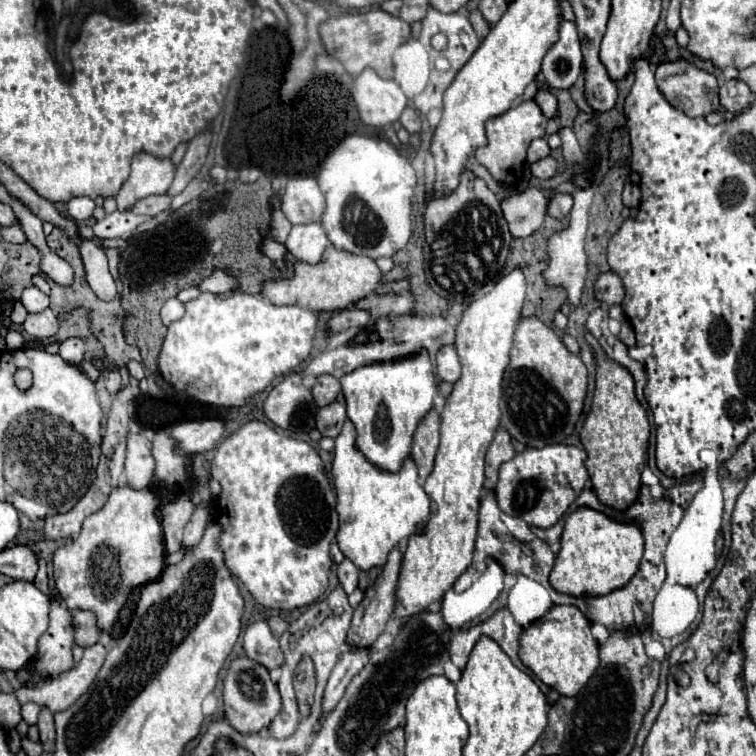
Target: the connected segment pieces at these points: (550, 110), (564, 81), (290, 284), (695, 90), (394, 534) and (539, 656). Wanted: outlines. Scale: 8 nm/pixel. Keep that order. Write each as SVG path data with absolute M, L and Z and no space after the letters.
M537 90L537 94L535 94L533 100L539 104L543 116L547 116L547 118L557 116L557 108L559 108L559 106L557 106L555 94L551 94L549 90Z
M563 20L559 28L559 40L545 54L541 72L551 88L571 88L581 74L581 44L573 22Z
M329 246L323 252L323 258L319 264L311 266L305 262L295 264L295 276L291 280L277 280L267 282L261 290L263 298L271 304L299 304L301 308L313 310L313 312L337 312L345 310L355 300L361 300L363 296L369 296L381 286L381 270L375 264L375 260L367 256L355 256L343 250L337 250L335 246Z
M685 60L659 64L659 68L655 72L655 80L657 80L657 86L659 86L661 94L667 98L667 102L671 106L675 106L675 108L679 106L691 118L697 118L697 116L705 118L707 114L717 112L721 108L721 102L719 102L719 84L717 84L715 76L709 74L709 72L705 72L705 70L695 68L693 64L689 64Z
M347 420L343 432L335 438L333 454L333 480L337 490L339 532L337 544L341 552L359 568L383 568L389 552L399 546L401 540L417 534L429 520L429 496L417 482L417 466L411 458L403 462L399 472L383 472L369 464L365 456L355 448L355 428Z
M551 606L549 612L521 634L521 662L549 688L561 696L577 696L583 684L599 668L599 644L591 634L591 624L575 606Z

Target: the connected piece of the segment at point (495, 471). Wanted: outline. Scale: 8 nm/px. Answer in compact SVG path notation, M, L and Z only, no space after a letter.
M499 426L495 432L495 440L491 442L491 446L487 450L487 460L485 460L485 468L487 468L485 470L485 476L487 476L485 486L487 488L495 488L501 464L511 460L513 456L515 456L515 448L511 444L511 436L503 426Z

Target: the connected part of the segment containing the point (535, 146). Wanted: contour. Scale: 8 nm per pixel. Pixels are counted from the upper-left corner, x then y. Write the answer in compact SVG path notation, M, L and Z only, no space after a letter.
M539 138L539 140L533 140L529 150L527 150L527 162L529 164L535 164L535 160L543 160L549 156L549 146L547 146L547 140L545 138Z

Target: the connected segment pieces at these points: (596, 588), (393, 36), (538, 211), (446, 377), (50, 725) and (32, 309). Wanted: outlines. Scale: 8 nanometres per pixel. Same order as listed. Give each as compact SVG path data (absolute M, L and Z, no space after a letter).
M577 508L565 522L561 550L549 574L549 582L557 592L571 596L605 596L615 588L623 588L639 570L643 556L643 538L635 524L609 520L591 508Z
M373 8L367 12L329 18L321 24L319 34L327 54L337 58L349 76L355 78L359 76L359 72L363 72L363 68L373 68L375 72L379 72L379 76L393 78L393 54L411 36L411 28L397 16L391 16L381 8Z
M527 188L525 192L501 198L501 208L509 230L515 238L525 238L537 232L547 216L547 204L551 200L551 190Z
M443 346L437 352L437 372L443 382L457 382L461 376L461 364L459 364L459 354L455 346Z
M49 708L41 710L39 722L37 722L39 734L41 734L41 742L55 742L55 722L53 722L53 714Z
M31 286L31 288L25 288L23 290L23 296L21 296L21 304L27 308L29 314L35 314L35 312L43 312L49 308L49 296L43 294L39 288Z

